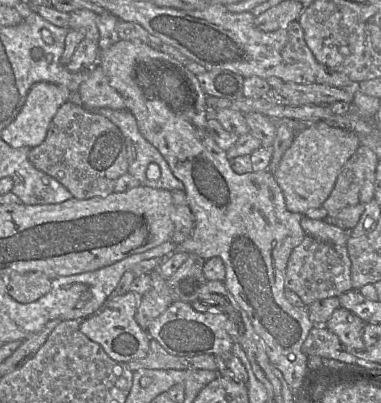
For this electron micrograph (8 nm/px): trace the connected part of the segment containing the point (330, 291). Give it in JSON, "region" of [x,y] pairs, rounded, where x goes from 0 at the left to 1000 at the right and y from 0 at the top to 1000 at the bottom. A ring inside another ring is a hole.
{"region":[[[801,583],[793,600],[766,620],[756,640],[745,710],[774,725],[801,759],[811,759],[829,744],[890,737],[898,727],[927,717],[921,648],[908,608],[850,600]]]}

